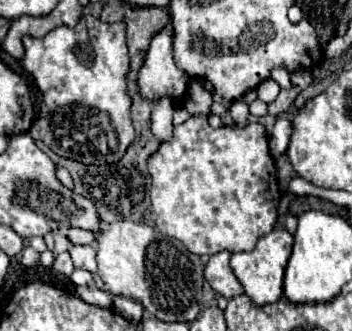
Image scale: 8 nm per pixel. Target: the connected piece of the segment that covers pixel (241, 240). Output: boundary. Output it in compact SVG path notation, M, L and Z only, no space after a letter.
M206 114L190 116L184 124L174 126L172 140L162 142L160 148L148 158L148 172L152 176L150 198L158 232L178 238L190 252L198 256L212 256L222 250L252 250L256 242L274 228L280 202L276 168L266 138L268 134L262 124L212 128Z

